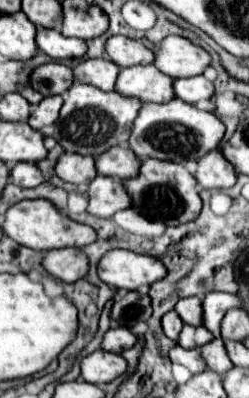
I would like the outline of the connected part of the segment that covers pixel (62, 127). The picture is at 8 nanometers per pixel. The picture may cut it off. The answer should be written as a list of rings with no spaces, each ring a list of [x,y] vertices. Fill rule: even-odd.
[[[74,83],[66,93],[62,93],[64,105],[60,109],[60,117],[54,123],[52,137],[64,147],[68,153],[80,155],[100,155],[108,147],[128,143],[132,119],[136,119],[136,111],[140,109],[140,99],[126,99],[116,91],[100,91],[92,85]]]

